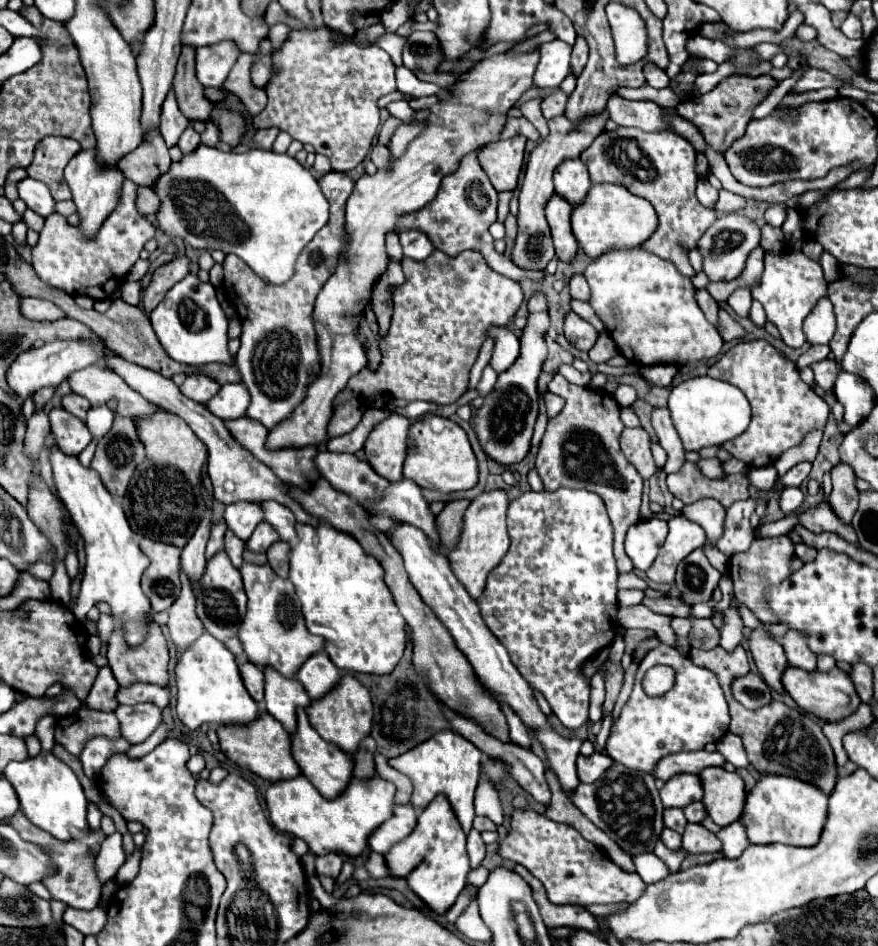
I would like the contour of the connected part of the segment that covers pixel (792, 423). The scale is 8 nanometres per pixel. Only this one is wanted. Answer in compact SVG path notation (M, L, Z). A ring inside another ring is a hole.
M765 340L739 342L727 354L723 354L721 360L713 364L707 374L711 378L725 380L737 386L747 396L753 408L749 428L741 436L723 444L723 448L731 456L745 462L749 468L773 464L785 450L797 446L809 430L821 428L827 422L829 406L825 404L825 400L819 398L799 378L797 366Z

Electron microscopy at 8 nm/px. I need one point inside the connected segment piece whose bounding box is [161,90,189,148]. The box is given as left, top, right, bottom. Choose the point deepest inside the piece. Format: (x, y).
(172, 123)

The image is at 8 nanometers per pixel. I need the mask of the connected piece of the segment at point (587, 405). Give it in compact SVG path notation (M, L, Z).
M557 374L549 382L548 390L561 396L565 400L565 406L555 418L549 418L547 432L541 440L535 458L535 468L539 472L543 488L553 492L561 486L567 486L567 488L585 488L589 492L599 494L607 506L609 520L613 524L617 570L619 574L633 572L635 568L623 550L623 542L627 528L639 522L643 478L633 468L633 464L625 460L619 448L619 436L625 428L619 418L621 406L609 392L605 390L597 392L597 388L587 388L587 386L581 388L577 384L567 382L561 374Z

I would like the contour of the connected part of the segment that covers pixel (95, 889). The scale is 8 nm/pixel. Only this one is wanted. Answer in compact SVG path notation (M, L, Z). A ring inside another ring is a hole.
M19 812L11 818L7 818L7 822L21 834L23 840L29 840L29 842L45 848L45 852L49 852L53 864L57 864L57 868L59 868L57 874L43 880L43 884L49 888L49 892L53 894L55 900L61 900L77 910L97 908L97 900L101 896L101 884L95 876L95 856L101 848L101 842L105 840L105 834L101 830L99 832L93 832L93 830L85 832L85 840L77 840L77 844L61 844L59 840L53 840L53 836L49 836L47 832L41 832L39 828L29 824L29 820L25 820L25 816L21 816Z

